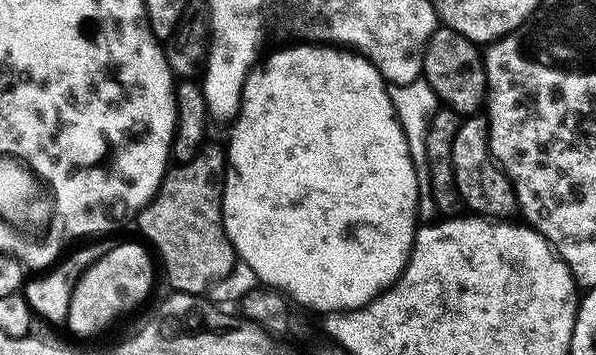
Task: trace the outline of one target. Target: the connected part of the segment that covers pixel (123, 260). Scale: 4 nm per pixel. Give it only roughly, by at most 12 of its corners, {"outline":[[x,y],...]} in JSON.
{"outline":[[113,245],[70,296],[78,337],[102,333],[152,290],[154,258]]}

